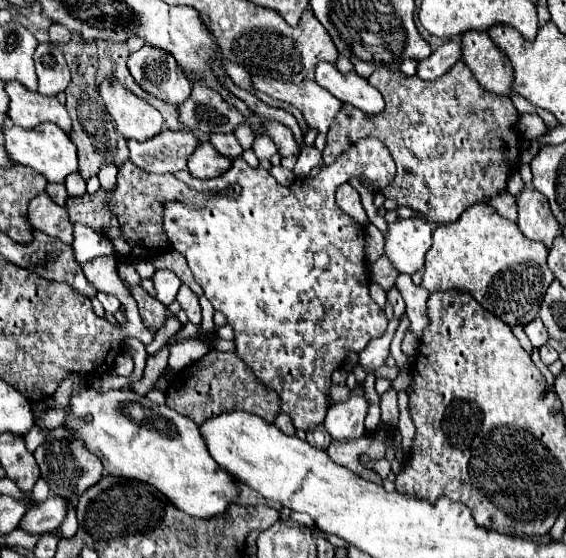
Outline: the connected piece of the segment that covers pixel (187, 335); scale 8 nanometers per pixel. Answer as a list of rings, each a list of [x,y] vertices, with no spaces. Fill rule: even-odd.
[[[201,295],[199,303],[201,303],[203,321],[199,325],[193,325],[193,323],[183,325],[183,329],[173,339],[177,343],[199,341],[199,343],[207,345],[211,351],[223,351],[223,353],[233,351],[233,341],[225,341],[225,339],[217,337],[217,331],[215,331],[215,325],[213,325],[213,305],[209,303],[209,299],[205,295]]]

